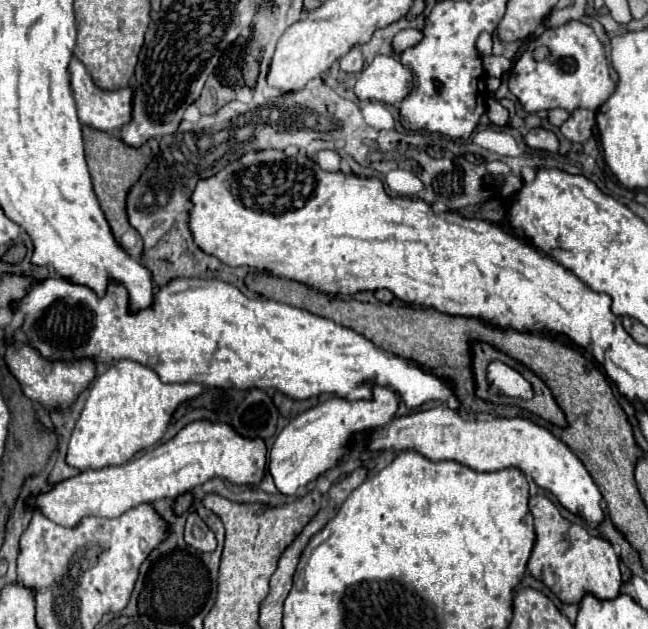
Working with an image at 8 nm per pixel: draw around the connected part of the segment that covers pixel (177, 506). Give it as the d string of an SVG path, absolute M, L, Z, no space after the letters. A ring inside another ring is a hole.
M184 492L184 494L178 494L176 498L174 498L174 502L172 502L172 510L176 512L176 514L184 514L184 512L188 512L190 510L190 506L192 506L192 494L190 492Z

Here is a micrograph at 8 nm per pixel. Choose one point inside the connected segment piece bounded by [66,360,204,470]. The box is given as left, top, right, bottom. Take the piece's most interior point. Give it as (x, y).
(128, 409)

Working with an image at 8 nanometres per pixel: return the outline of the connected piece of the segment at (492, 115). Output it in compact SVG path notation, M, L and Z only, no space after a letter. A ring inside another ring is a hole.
M488 98L488 112L486 114L488 114L488 118L490 118L492 124L496 124L500 128L508 126L508 110L498 100Z

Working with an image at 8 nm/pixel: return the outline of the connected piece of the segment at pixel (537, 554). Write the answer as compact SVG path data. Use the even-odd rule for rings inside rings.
M546 496L530 498L530 512L534 516L536 542L528 560L528 570L536 580L548 586L560 602L580 604L586 594L592 594L598 600L614 600L620 594L622 580L618 556L610 542L600 536L590 536L584 526L562 518L558 508Z

